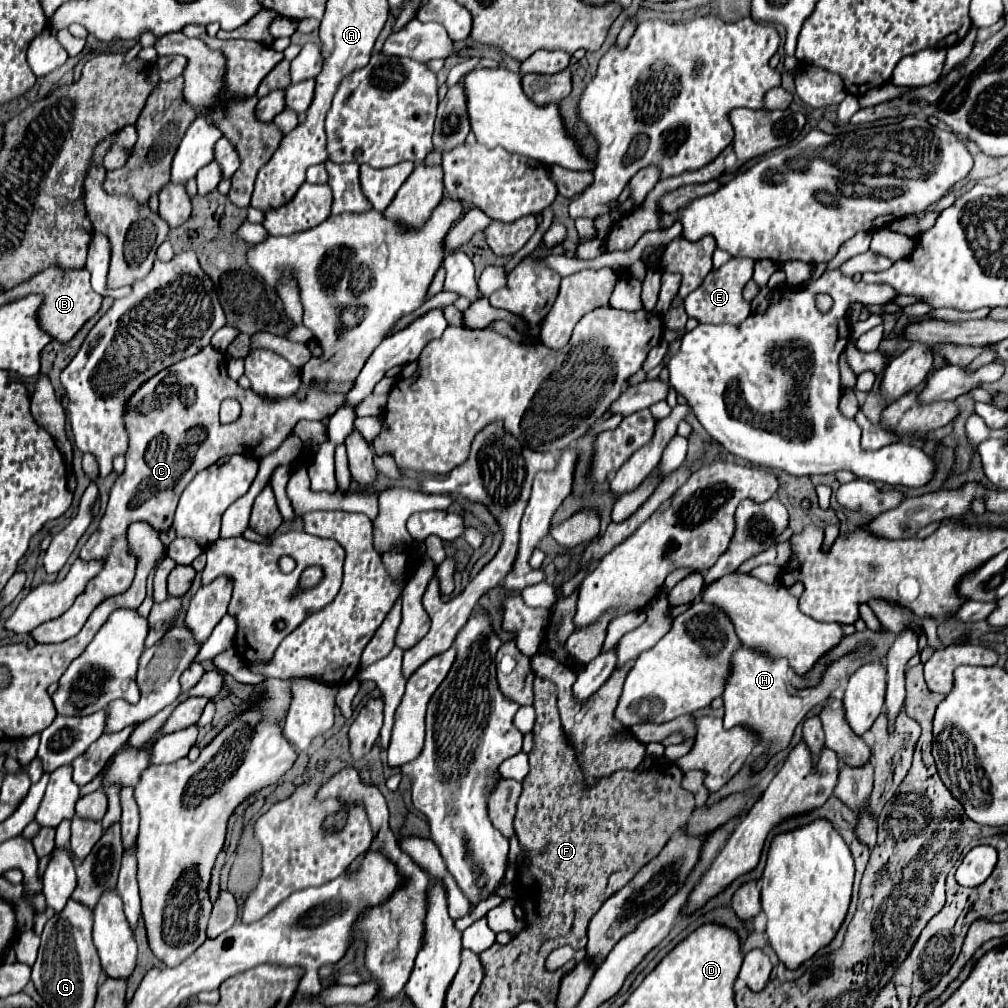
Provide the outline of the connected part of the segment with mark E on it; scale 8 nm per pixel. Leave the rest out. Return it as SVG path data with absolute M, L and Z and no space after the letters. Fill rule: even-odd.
M734 257L734 261L722 265L720 269L714 269L706 281L686 297L684 307L690 317L696 317L700 323L728 323L728 325L740 325L751 314L750 302L746 301L742 295L742 287L752 279L754 273L754 261L750 259L740 259Z

